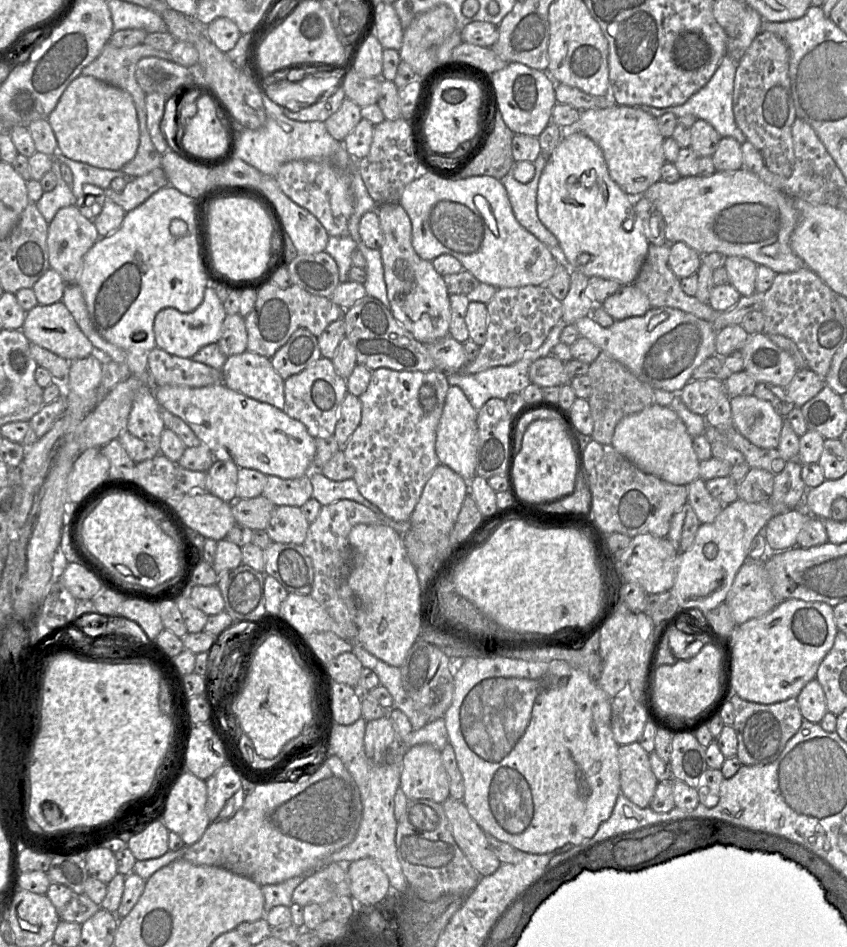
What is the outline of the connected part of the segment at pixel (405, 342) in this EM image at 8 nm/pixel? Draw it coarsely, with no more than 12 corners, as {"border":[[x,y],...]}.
{"border":[[381,301],[344,311],[345,337],[371,371],[432,371],[427,350]]}

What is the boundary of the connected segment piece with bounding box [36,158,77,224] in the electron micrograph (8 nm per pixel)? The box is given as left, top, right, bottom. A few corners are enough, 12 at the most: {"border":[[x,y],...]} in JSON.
{"border":[[60,162],[51,170],[57,184],[44,191],[36,206],[49,224],[57,211],[76,204],[71,187],[64,181]]}

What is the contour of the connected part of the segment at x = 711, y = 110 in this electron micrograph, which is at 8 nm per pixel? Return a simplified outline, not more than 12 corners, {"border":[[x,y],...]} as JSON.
{"border":[[725,56],[710,81],[682,105],[639,107],[656,119],[693,115],[722,138],[747,139],[733,114],[739,62]]}

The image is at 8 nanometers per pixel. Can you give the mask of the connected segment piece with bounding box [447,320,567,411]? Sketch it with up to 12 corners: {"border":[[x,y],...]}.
{"border":[[560,320],[544,343],[509,366],[476,374],[447,373],[476,411],[505,400],[531,382],[529,367],[550,355],[567,324]]}

